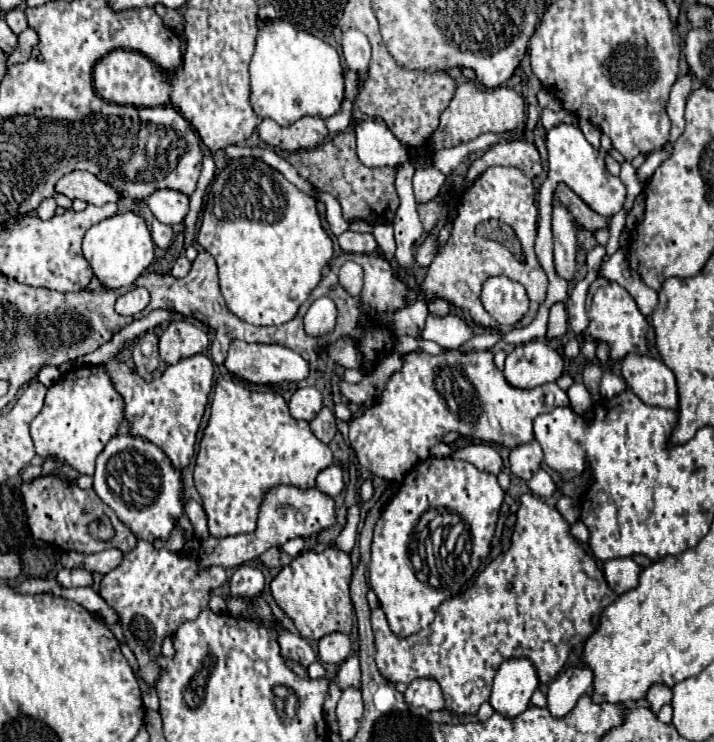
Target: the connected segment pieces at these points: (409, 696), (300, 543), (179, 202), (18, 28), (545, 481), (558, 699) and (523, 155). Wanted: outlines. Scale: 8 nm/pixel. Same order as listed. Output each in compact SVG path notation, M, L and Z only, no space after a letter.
M416 678L408 684L408 690L404 692L406 702L412 706L424 706L430 712L444 708L444 696L440 690L440 684L434 678Z
M292 538L292 540L288 540L288 542L282 546L282 552L288 552L290 556L298 556L298 554L304 550L304 544L306 544L304 538Z
M156 190L146 198L146 204L154 218L168 226L184 222L184 216L188 214L188 196L178 190Z
M16 8L16 10L10 10L6 16L6 22L8 22L8 26L16 32L16 34L20 34L20 32L24 32L26 28L28 28L28 22L26 22L26 14L24 14L24 10L20 10L20 8Z
M538 470L532 476L532 480L528 480L528 486L536 496L542 496L542 498L550 498L556 492L556 484L546 470Z
M570 666L558 674L548 686L548 710L552 716L562 718L568 714L578 698L592 688L592 670L586 666Z
M508 140L498 142L488 148L488 152L482 156L486 166L516 166L520 168L528 178L538 178L544 172L542 158L534 144L526 140Z

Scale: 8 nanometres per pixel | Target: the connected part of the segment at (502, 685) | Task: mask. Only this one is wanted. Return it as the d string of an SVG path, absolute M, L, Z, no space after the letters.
M510 658L498 668L494 676L490 704L504 716L518 716L528 708L530 696L538 688L538 684L540 680L532 660Z

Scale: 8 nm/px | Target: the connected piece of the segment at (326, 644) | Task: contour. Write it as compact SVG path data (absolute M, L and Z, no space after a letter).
M332 632L326 634L324 638L320 638L318 642L318 656L322 662L338 666L340 662L344 662L350 654L350 638L348 634L342 632Z

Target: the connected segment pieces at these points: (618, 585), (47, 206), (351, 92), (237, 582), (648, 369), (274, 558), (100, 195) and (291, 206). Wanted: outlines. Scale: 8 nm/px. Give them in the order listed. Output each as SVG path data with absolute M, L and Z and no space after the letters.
M616 558L604 564L604 578L616 594L624 594L638 586L640 566L632 558Z
M46 198L46 200L40 204L40 208L36 210L36 214L38 214L42 220L52 218L52 216L56 214L56 202L54 202L54 198Z
M348 70L346 72L346 98L350 102L356 102L356 96L358 96L358 86L360 86L360 80L358 80L358 74Z
M244 564L236 568L234 576L230 578L230 594L244 598L244 600L254 600L262 594L264 590L264 576L260 568Z
M630 354L622 360L622 378L648 406L678 410L676 378L662 360Z
M276 546L268 548L268 552L262 552L262 554L258 556L258 562L264 564L264 566L268 566L268 568L278 566L278 562L280 562L280 548L276 548Z
M74 170L64 178L60 178L60 182L56 184L56 192L68 196L70 200L78 198L96 206L120 200L118 190L114 190L110 184L98 180L94 174L86 170Z
M256 158L234 160L218 174L210 186L196 240L216 260L220 290L228 310L254 326L280 326L292 320L300 304L320 282L334 254L332 238L322 226L314 198L300 192L278 170Z

